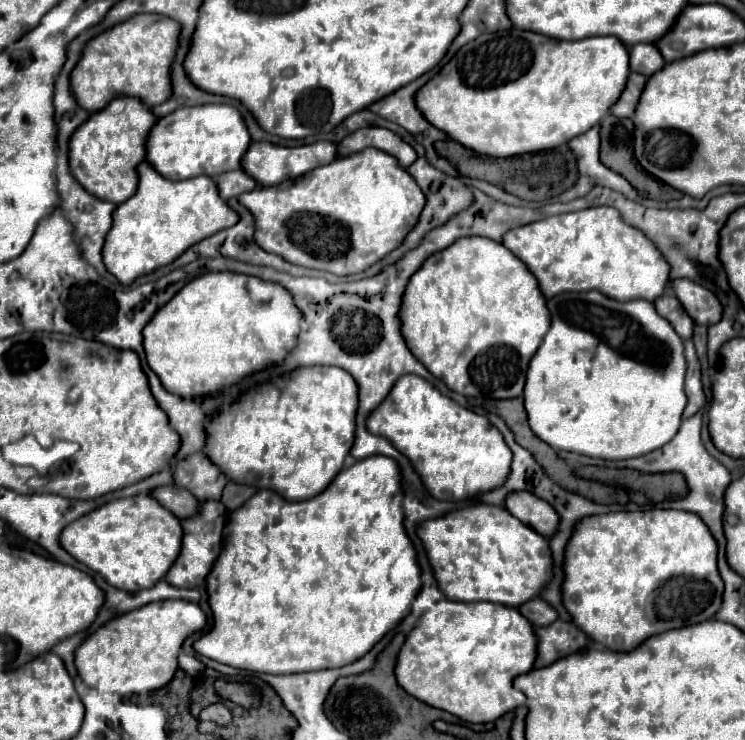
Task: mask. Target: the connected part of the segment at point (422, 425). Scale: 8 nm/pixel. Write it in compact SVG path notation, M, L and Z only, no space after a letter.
M414 374L398 378L386 400L368 416L366 428L376 436L388 438L398 452L408 456L424 488L438 500L472 500L500 486L512 464L510 448L486 416L466 410Z

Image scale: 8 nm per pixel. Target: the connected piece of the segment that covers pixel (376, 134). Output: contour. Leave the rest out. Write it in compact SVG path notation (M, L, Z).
M360 128L360 130L348 134L336 148L338 148L340 156L348 156L348 154L360 152L368 146L384 150L386 154L394 156L398 160L398 164L404 168L408 168L416 160L416 152L412 150L412 146L408 146L402 138L398 138L394 132L390 132L386 128Z

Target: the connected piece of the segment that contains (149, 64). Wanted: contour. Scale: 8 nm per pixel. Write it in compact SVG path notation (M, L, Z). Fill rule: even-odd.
M138 14L88 40L70 74L70 90L88 112L104 108L112 98L132 96L152 108L170 96L170 62L176 52L180 26L160 14Z

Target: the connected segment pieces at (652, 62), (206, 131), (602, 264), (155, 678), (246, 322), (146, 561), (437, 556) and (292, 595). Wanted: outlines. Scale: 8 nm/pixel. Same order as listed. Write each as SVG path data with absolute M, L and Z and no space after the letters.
M634 44L628 48L630 54L630 70L642 76L652 76L656 70L662 68L664 60L660 52L652 44Z
M204 104L178 108L162 116L152 126L146 138L146 160L168 180L186 180L192 176L218 176L240 168L240 158L250 146L250 134L242 116L228 104Z
M592 206L578 212L550 216L534 224L526 224L522 228L512 228L502 238L502 244L528 266L528 270L536 276L540 290L546 298L552 298L560 292L598 290L604 296L610 296L612 300L642 298L654 302L658 296L662 296L670 278L670 266L662 258L658 248L638 228L624 224L620 220L618 210L612 206Z
M158 600L158 604L146 604L146 608L136 608L134 612L108 620L74 650L78 676L90 688L112 688L120 696L158 690L174 678L182 642L190 634L204 630L204 626L206 614L198 604L190 604L188 600Z
M210 272L188 282L166 306L162 306L152 316L150 324L146 324L142 332L142 344L148 366L158 374L168 392L184 398L202 398L218 388L234 384L248 374L280 362L302 328L302 312L282 286L278 288L278 284L236 272Z
M146 494L110 500L96 512L70 522L60 534L60 544L68 554L98 572L110 586L128 592L152 588L162 580L180 554L180 542L180 520Z
M470 504L436 520L424 520L416 528L440 592L458 602L498 602L520 606L540 594L552 578L552 554L548 540L514 518L504 506Z
M370 456L366 460L352 464L350 468L344 468L332 480L332 484L328 484L326 492L320 492L318 496L310 500L290 502L272 490L256 492L246 504L242 504L238 510L230 514L228 524L224 528L222 552L218 560L214 562L210 576L206 578L208 604L210 604L214 622L212 622L212 628L192 644L194 650L200 656L206 656L220 664L228 664L228 666L252 670L252 672L266 672L266 674L294 674L294 672L312 672L312 670L322 670L322 668L340 668L344 664L358 660L378 640L382 640L386 632L396 628L404 620L404 616L408 616L410 606L418 590L422 588L416 552L414 552L410 538L406 536L402 528L402 508L404 508L404 494L400 486L400 470L398 470L396 460L388 456Z

